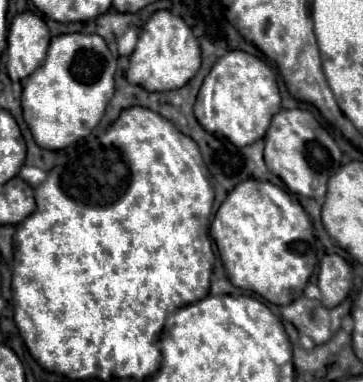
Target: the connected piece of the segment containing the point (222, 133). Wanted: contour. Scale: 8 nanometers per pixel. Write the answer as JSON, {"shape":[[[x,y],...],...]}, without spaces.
{"shape":[[[231,50],[215,62],[205,76],[195,102],[195,118],[199,124],[219,138],[227,138],[233,146],[249,146],[261,140],[269,128],[271,118],[281,108],[281,94],[273,70],[253,54]]]}

